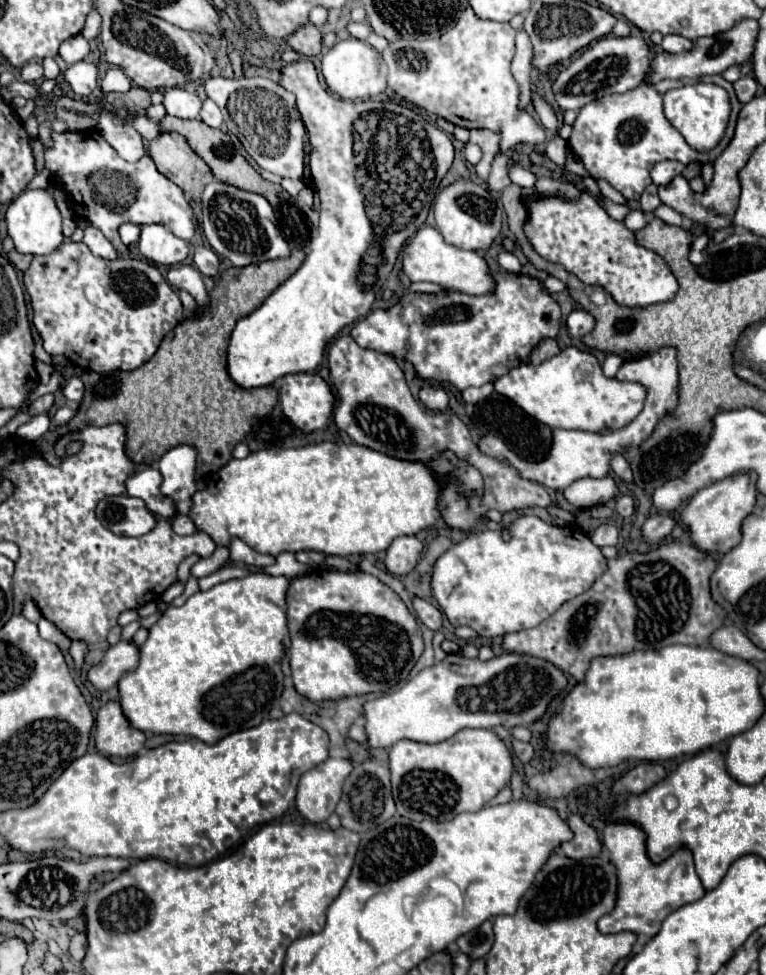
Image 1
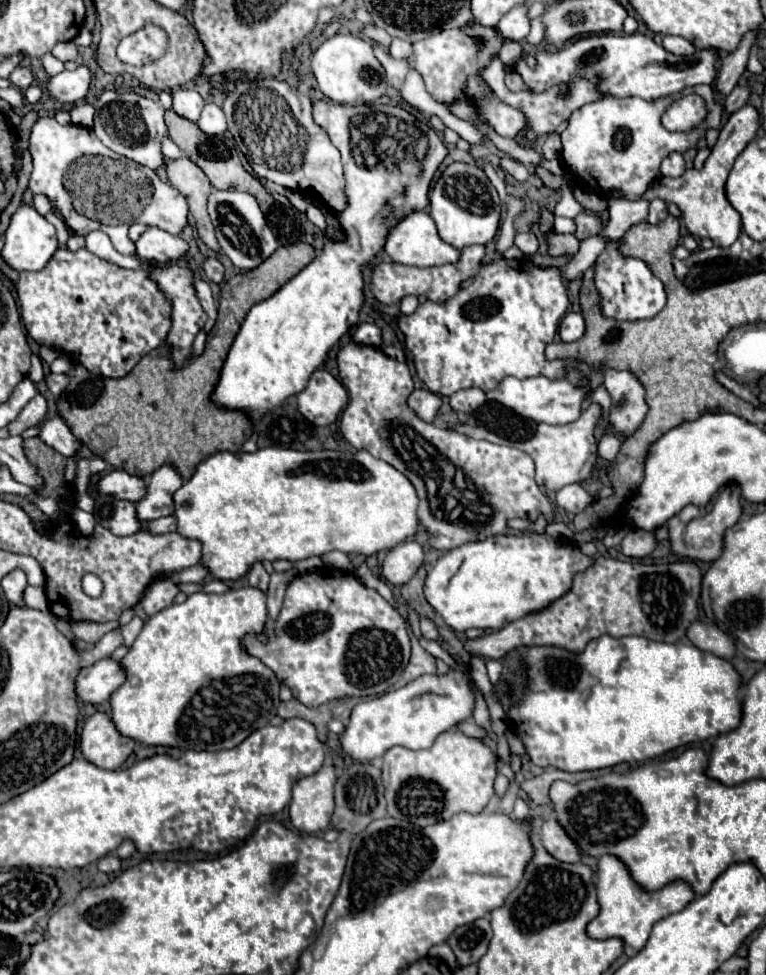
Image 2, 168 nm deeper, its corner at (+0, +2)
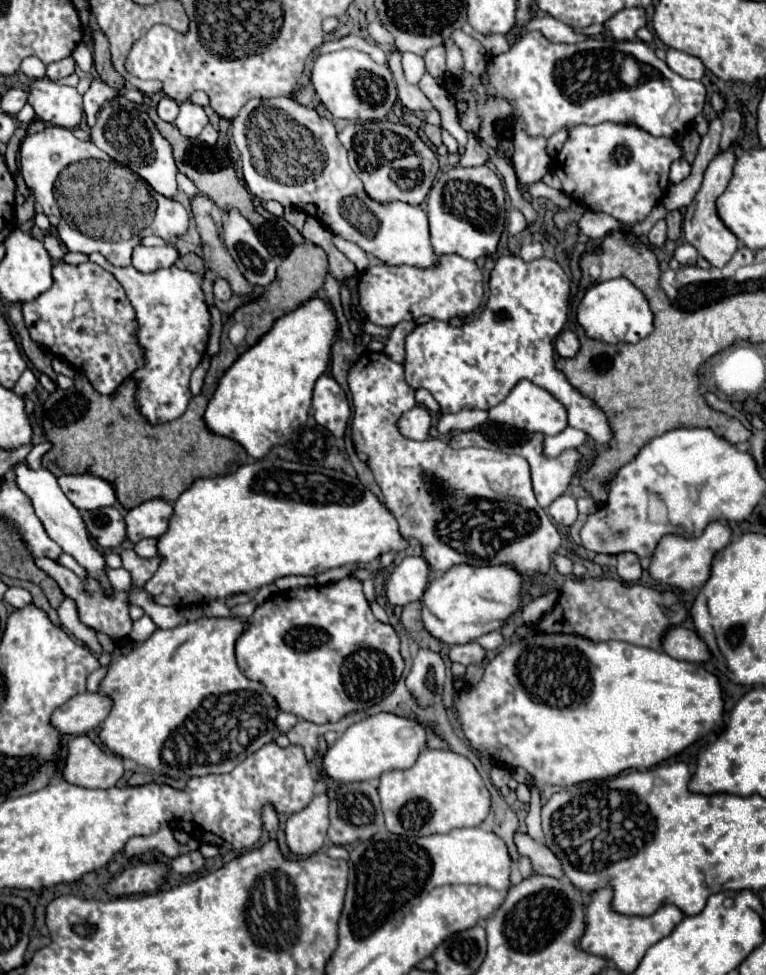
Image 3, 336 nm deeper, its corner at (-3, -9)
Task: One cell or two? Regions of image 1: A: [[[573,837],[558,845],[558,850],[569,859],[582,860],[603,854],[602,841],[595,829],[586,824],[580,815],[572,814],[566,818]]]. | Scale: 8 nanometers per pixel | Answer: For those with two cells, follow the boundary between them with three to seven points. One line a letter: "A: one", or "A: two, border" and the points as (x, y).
A: one

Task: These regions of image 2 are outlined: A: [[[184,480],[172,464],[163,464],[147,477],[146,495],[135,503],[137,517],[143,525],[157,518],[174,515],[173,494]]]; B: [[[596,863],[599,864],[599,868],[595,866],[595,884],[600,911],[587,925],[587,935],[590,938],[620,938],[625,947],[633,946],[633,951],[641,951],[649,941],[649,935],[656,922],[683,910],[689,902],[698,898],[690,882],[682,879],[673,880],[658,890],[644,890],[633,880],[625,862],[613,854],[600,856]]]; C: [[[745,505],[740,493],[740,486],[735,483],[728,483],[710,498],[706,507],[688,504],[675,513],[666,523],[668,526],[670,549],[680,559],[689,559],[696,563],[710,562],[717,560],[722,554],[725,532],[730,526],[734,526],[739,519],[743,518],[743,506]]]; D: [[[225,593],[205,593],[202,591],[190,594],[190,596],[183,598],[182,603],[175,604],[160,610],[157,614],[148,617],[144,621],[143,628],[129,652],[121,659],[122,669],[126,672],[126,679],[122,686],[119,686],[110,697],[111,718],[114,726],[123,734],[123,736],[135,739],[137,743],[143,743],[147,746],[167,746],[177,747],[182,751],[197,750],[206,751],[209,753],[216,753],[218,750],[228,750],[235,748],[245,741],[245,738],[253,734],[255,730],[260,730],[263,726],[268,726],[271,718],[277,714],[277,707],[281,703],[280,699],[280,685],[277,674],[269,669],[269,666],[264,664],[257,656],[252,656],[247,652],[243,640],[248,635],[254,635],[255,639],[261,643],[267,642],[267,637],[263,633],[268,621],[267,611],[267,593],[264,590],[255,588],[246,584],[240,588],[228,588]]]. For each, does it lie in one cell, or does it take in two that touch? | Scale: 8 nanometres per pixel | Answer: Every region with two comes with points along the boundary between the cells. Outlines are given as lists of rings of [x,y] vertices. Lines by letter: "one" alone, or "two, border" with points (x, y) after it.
A: one
B: one
C: one
D: one

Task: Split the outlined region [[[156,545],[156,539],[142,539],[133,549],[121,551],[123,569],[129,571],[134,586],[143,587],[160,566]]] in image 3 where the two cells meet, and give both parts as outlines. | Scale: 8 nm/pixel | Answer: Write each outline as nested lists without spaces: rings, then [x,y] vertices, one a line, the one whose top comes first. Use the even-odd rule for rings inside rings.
[[[142,539],[142,541],[135,543],[133,550],[138,557],[151,559],[152,557],[158,556],[158,548],[156,548],[156,545],[156,539]]]
[[[125,549],[121,552],[123,569],[129,571],[134,586],[143,587],[160,566],[160,557],[143,559],[138,557],[133,549]]]

